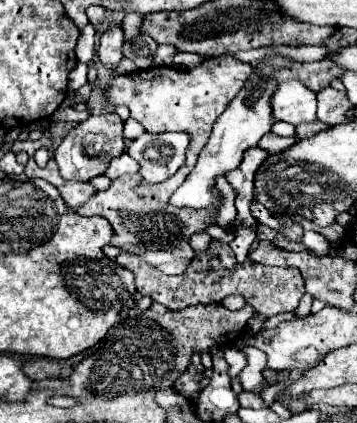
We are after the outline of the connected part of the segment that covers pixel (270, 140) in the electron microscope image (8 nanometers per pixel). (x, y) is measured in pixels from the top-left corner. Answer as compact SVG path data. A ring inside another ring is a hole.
M269 132L269 134L265 134L263 140L259 141L258 146L267 150L269 154L279 154L279 152L285 152L287 148L291 148L295 142L297 142L297 136L281 138L281 136L275 136L273 132Z

